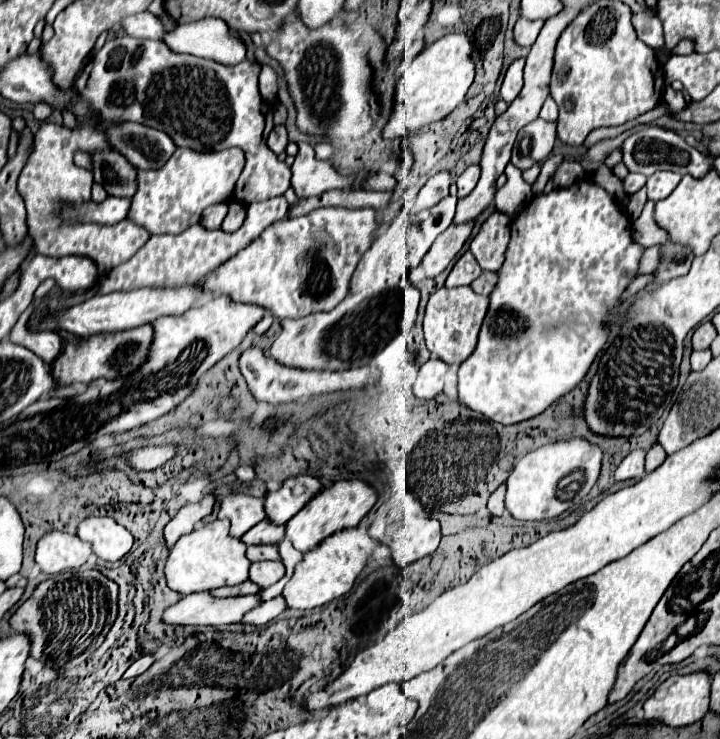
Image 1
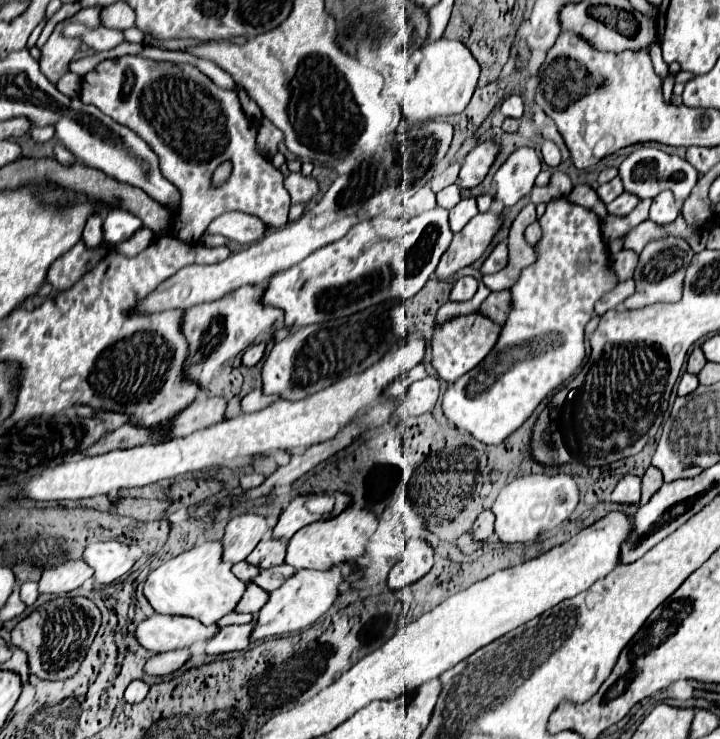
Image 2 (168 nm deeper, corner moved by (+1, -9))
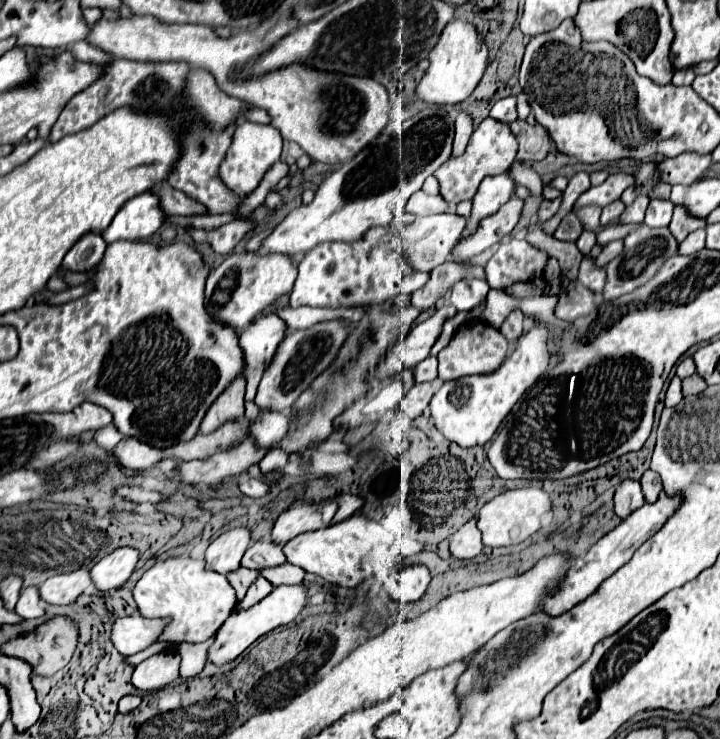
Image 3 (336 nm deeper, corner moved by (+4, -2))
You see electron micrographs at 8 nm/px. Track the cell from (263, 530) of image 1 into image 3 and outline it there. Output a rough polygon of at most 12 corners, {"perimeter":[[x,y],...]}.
{"perimeter":[[259,540],[247,548],[241,566],[251,570],[281,566],[279,544]]}

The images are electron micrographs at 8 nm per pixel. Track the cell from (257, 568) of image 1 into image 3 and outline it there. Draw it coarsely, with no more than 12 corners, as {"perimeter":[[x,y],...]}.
{"perimeter":[[285,562],[261,572],[273,586],[301,584],[305,570]]}

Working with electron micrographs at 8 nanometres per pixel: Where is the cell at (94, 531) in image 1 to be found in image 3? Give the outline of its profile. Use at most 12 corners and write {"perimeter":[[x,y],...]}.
{"perimeter":[[119,548],[93,566],[99,592],[131,578],[139,552]]}

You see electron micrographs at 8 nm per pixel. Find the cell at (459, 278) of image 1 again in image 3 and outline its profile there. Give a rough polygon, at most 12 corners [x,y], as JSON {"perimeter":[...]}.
{"perimeter":[[463,278],[451,290],[451,304],[469,312],[485,302],[485,280]]}

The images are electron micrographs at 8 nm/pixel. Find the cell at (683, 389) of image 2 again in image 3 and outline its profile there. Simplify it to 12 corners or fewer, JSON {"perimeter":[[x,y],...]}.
{"perimeter":[[681,380],[669,382],[665,394],[667,408],[677,406],[683,400]]}

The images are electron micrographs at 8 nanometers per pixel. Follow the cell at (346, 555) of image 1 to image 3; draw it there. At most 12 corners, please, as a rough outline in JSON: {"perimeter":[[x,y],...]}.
{"perimeter":[[277,586],[219,628],[207,662],[233,662],[305,606],[305,586]]}

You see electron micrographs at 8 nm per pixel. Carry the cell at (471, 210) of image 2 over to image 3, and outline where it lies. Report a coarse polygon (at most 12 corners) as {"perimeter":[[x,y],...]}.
{"perimeter":[[435,214],[403,226],[415,272],[447,262],[463,216]]}

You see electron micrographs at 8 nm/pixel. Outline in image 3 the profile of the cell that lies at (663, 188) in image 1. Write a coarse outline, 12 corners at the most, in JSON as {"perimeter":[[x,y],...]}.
{"perimeter":[[651,200],[643,224],[669,226],[673,204]]}

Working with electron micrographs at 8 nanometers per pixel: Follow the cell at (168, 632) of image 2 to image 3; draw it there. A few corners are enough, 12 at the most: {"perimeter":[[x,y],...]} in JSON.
{"perimeter":[[117,618],[111,642],[123,656],[155,642],[163,620]]}

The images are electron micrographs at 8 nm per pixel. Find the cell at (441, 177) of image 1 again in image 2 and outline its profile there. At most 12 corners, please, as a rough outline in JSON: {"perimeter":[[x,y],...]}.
{"perimeter":[[452,163],[432,179],[432,191],[458,181],[460,163]]}

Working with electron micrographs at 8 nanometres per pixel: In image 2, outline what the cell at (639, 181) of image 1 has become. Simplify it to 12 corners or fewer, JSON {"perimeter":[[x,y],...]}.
{"perimeter":[[622,193],[608,203],[608,213],[628,215],[636,205],[634,193]]}

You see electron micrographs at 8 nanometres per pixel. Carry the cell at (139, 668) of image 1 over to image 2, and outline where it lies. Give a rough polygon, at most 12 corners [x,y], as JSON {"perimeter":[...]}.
{"perimeter":[[144,679],[128,685],[124,699],[138,703],[146,697],[150,685]]}

